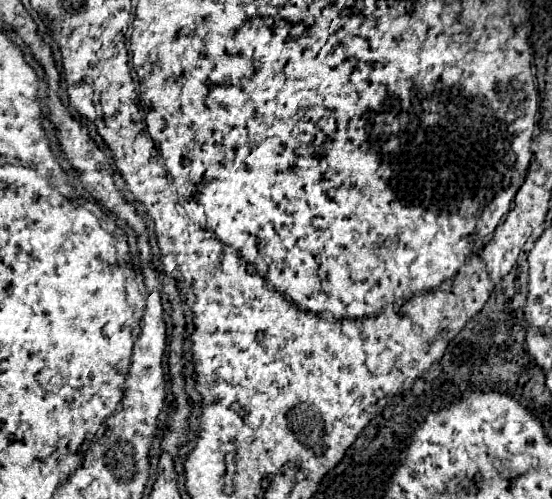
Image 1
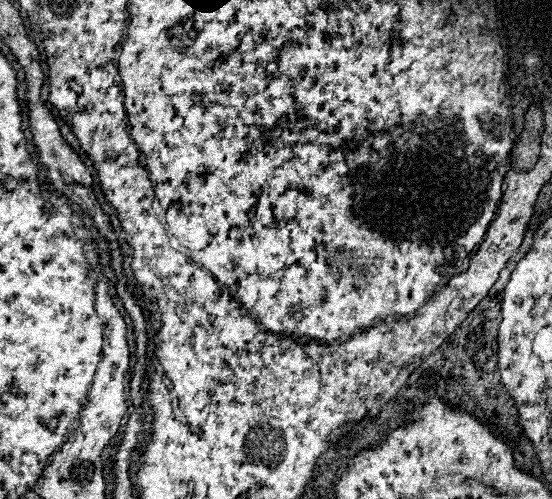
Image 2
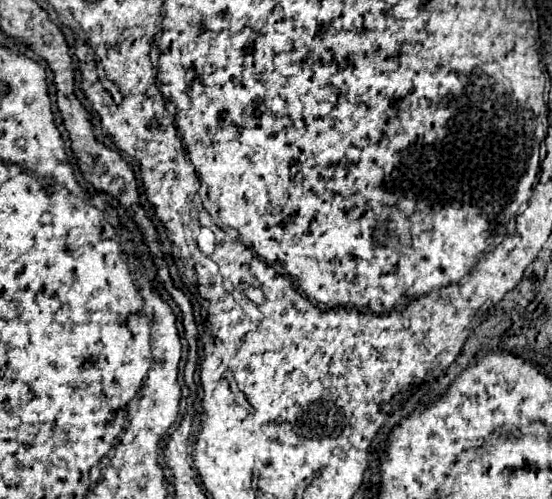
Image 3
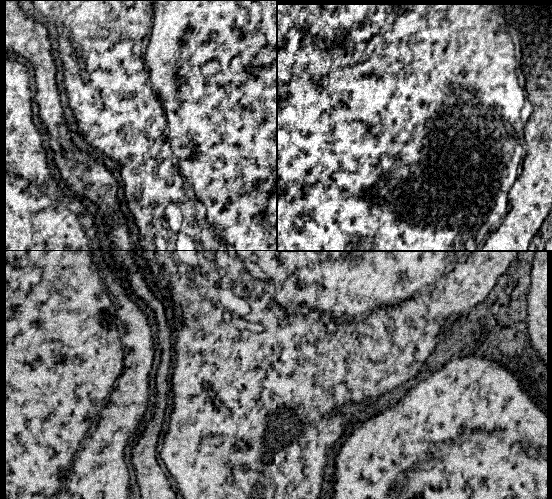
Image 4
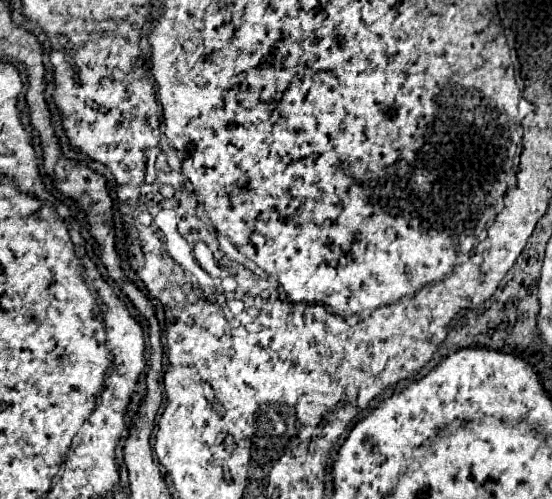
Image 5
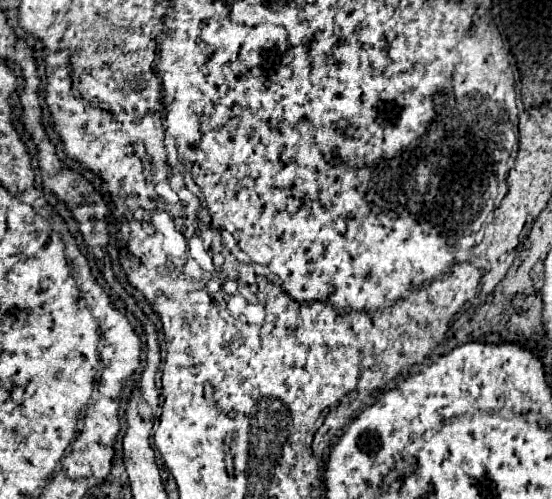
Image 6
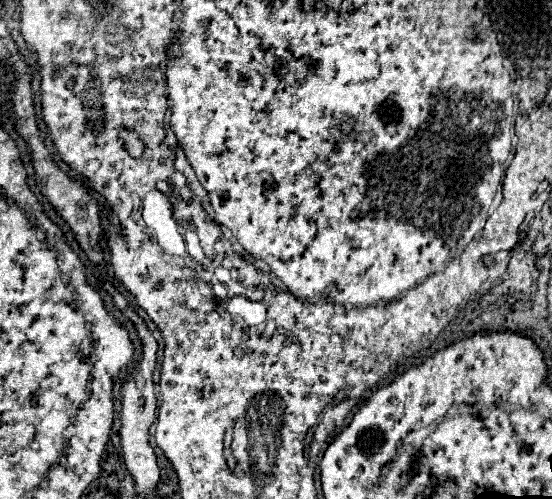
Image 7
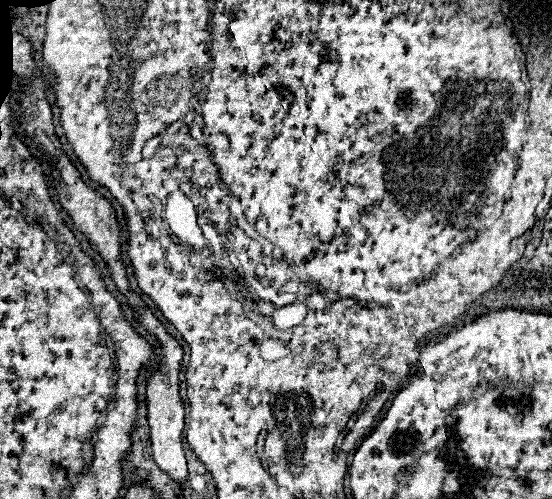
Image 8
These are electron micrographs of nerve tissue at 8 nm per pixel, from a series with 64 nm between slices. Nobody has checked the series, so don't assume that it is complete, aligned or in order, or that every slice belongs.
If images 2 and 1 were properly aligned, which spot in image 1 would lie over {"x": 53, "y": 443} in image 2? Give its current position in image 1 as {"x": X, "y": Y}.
{"x": 88, "y": 428}

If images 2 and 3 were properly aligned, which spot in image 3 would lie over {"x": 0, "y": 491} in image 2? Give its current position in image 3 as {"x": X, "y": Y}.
{"x": 66, "y": 488}

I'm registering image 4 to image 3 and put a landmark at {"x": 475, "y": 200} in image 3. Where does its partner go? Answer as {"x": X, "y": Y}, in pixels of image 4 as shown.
{"x": 452, "y": 216}

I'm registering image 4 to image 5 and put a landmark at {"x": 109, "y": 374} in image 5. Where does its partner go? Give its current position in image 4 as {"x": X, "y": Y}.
{"x": 114, "y": 375}

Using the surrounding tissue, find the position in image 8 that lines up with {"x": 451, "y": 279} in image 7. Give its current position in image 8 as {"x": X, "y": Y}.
{"x": 471, "y": 265}

